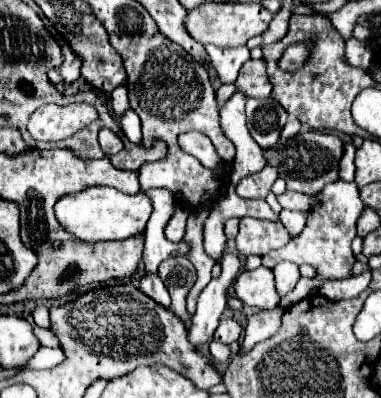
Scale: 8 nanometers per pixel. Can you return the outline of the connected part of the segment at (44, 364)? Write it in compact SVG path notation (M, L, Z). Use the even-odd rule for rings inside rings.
M42 347L36 357L32 357L32 363L28 363L26 367L28 369L50 369L50 367L56 367L58 363L62 363L66 359L64 351L62 349L48 349L48 347Z

